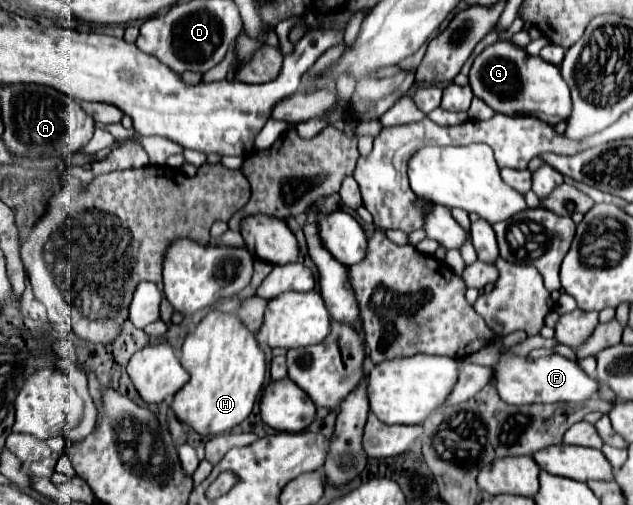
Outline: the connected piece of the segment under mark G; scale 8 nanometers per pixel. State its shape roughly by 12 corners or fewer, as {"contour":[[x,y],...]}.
{"contour":[[511,42],[471,66],[473,94],[499,114],[569,120],[559,66]]}

